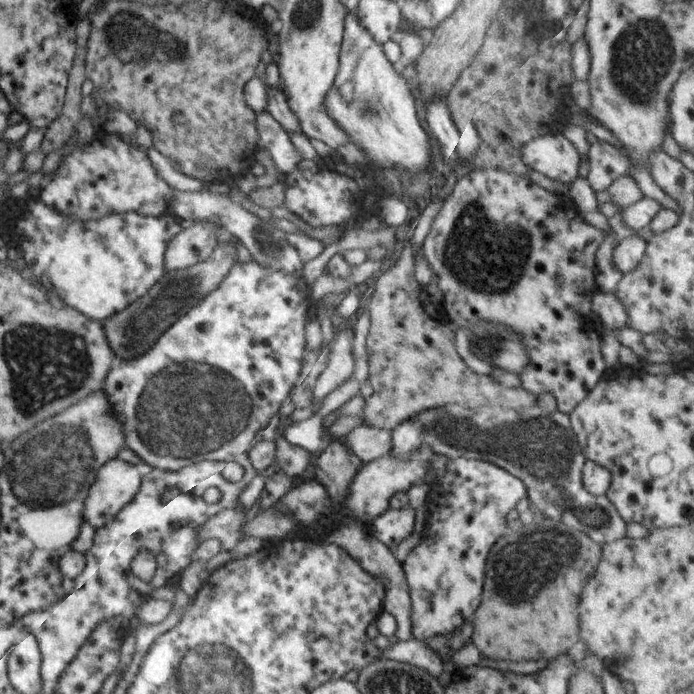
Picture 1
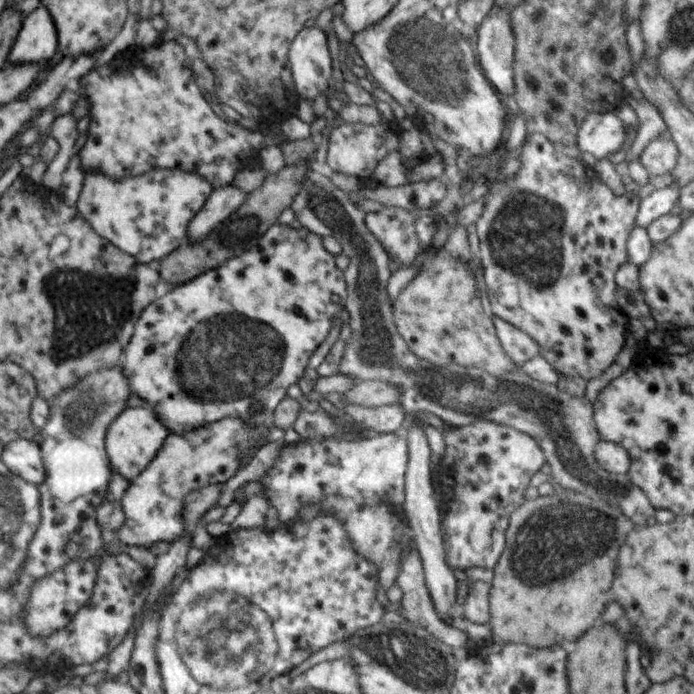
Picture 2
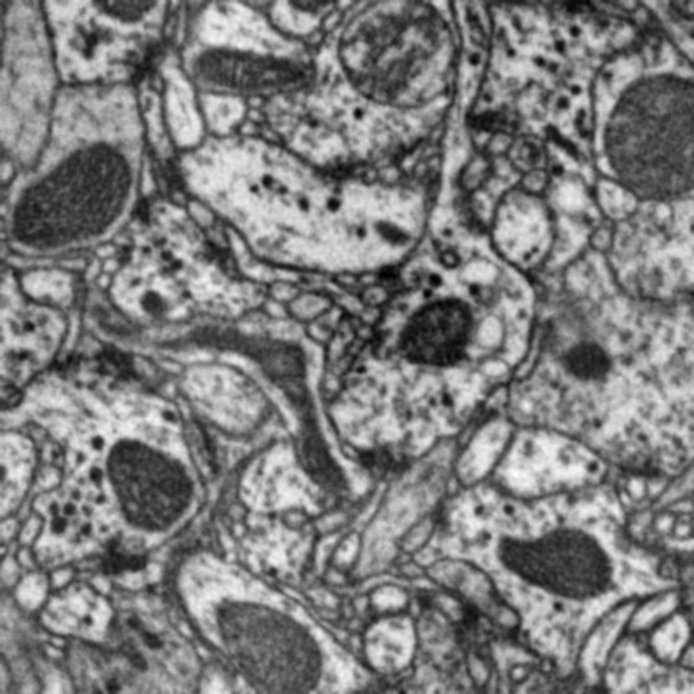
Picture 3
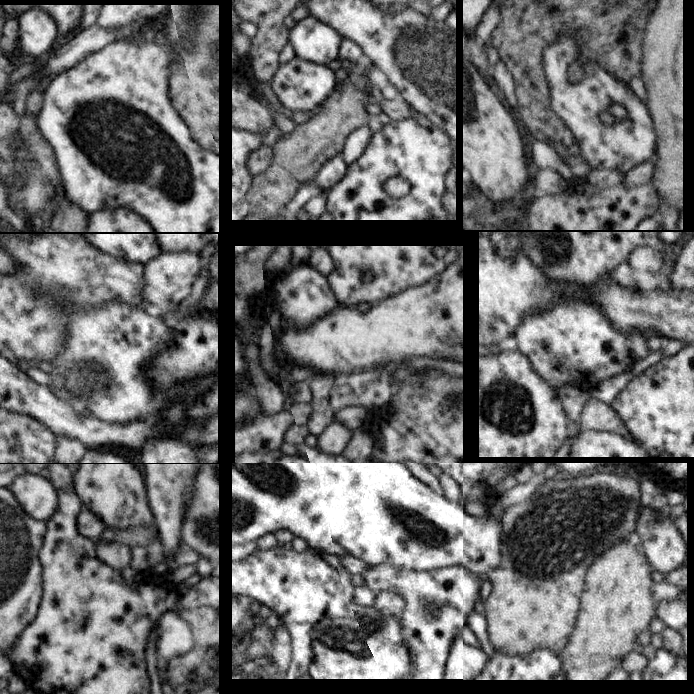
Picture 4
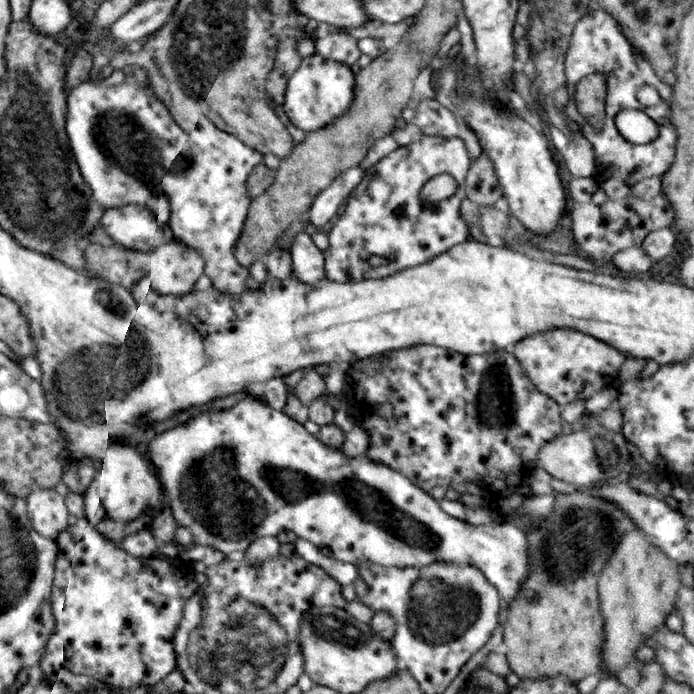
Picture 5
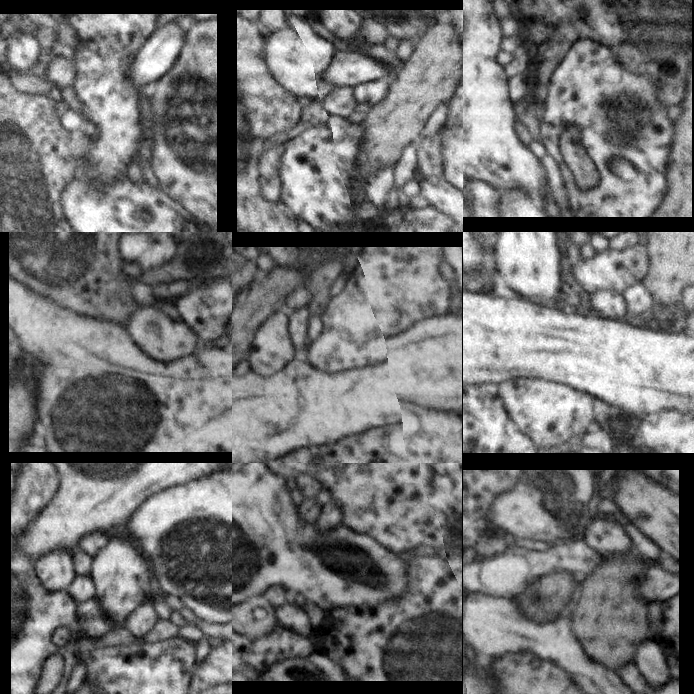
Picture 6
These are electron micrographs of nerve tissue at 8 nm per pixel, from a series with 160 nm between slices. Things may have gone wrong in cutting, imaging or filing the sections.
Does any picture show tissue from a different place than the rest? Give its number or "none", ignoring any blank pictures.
none

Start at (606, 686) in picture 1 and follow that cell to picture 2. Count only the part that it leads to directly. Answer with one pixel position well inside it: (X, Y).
(638, 684)

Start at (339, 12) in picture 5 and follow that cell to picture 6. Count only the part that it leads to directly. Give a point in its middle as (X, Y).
(296, 64)

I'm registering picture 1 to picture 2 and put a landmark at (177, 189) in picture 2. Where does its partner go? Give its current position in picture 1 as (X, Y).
(134, 246)

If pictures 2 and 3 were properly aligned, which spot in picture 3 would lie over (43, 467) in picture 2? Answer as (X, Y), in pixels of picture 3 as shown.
(606, 199)

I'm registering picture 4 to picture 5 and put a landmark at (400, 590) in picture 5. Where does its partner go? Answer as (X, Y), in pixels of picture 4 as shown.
(394, 578)

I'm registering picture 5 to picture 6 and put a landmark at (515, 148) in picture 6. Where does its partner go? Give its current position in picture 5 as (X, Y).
(535, 113)

